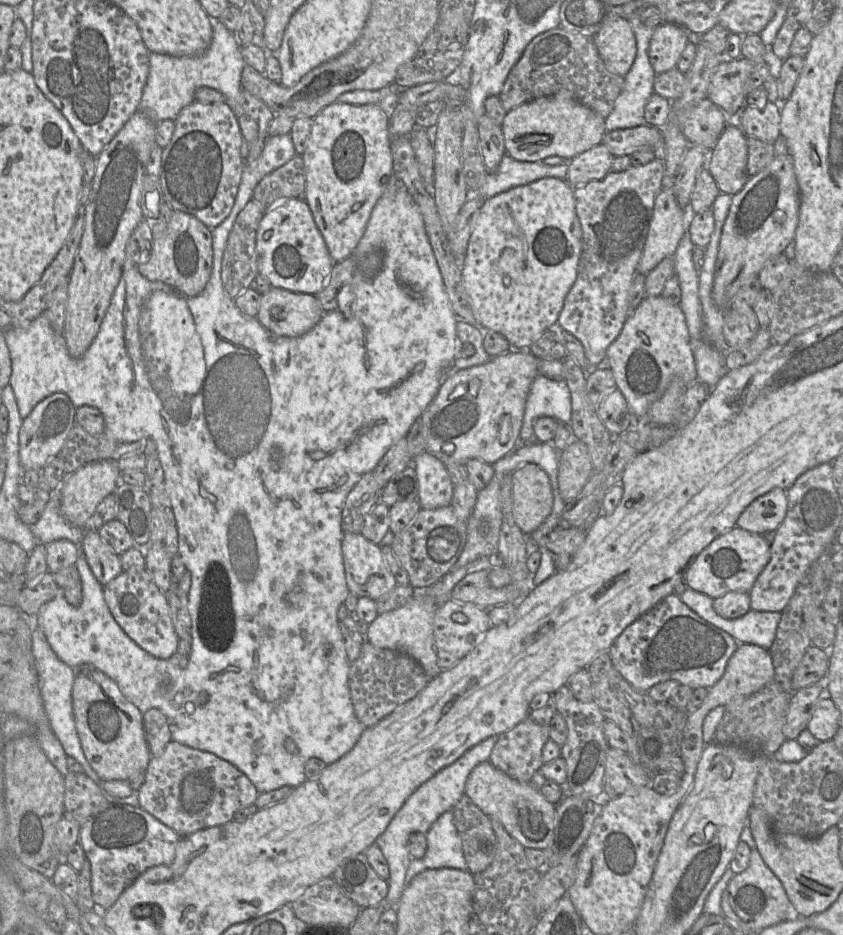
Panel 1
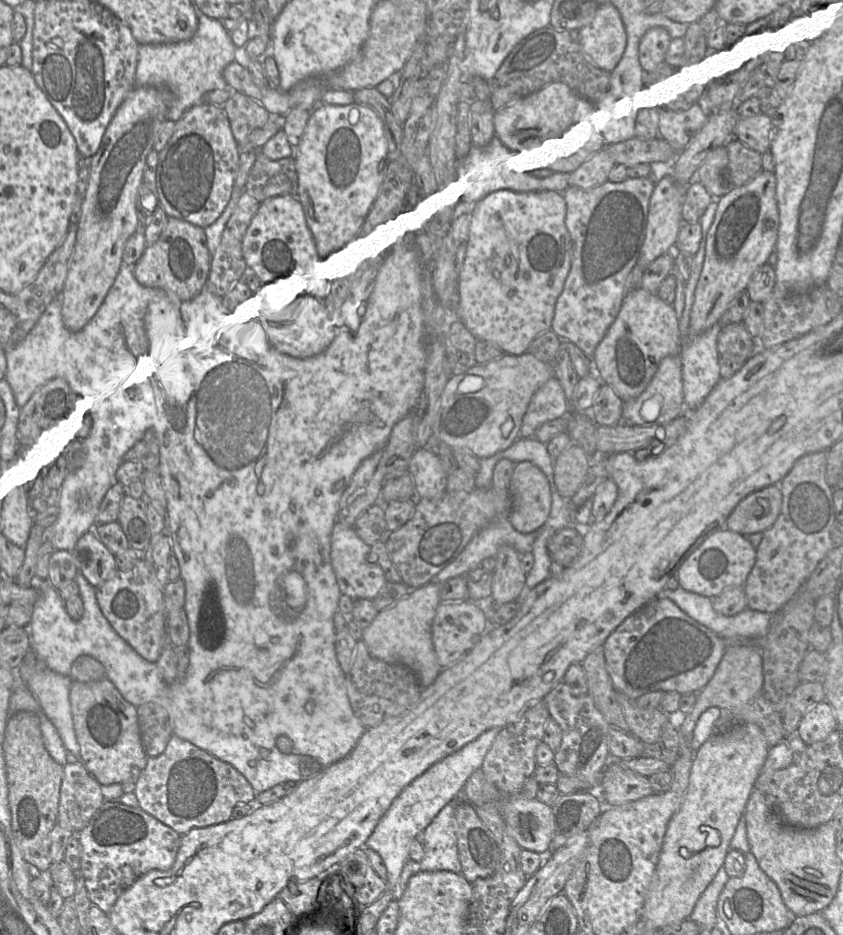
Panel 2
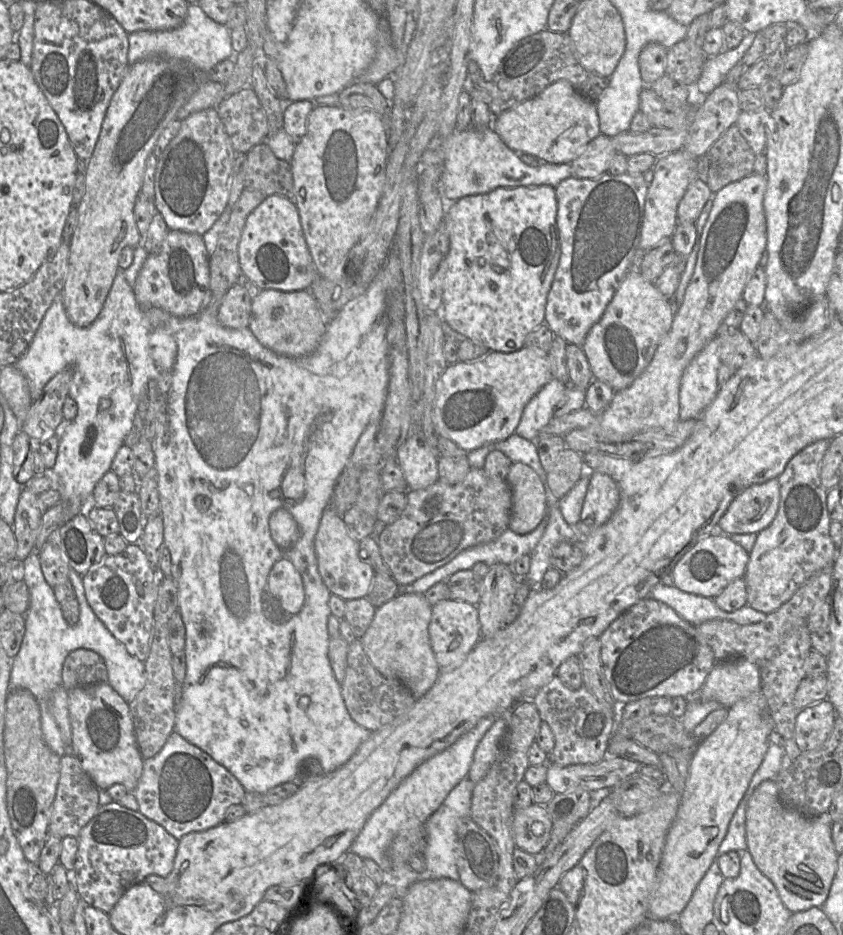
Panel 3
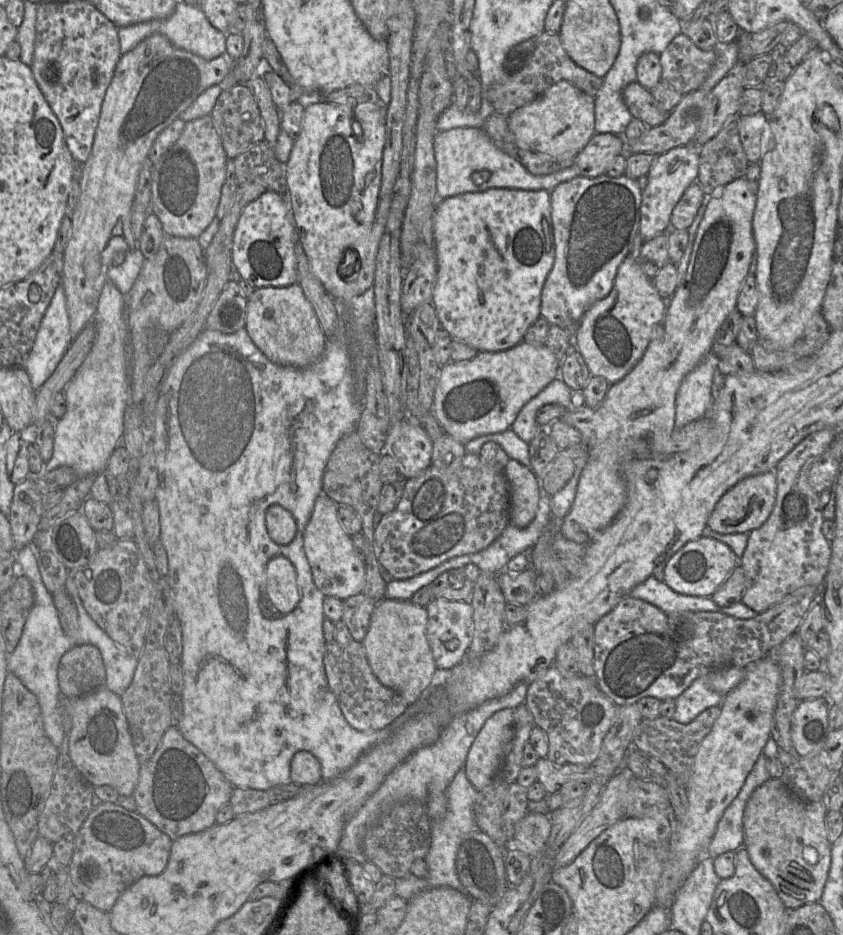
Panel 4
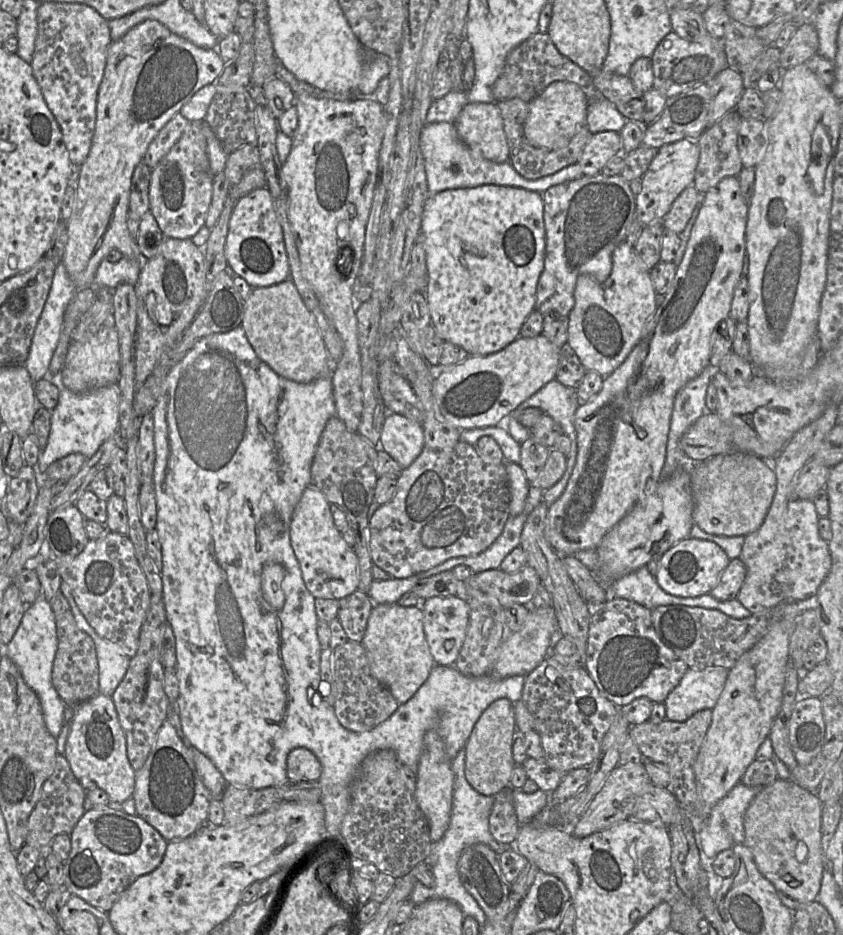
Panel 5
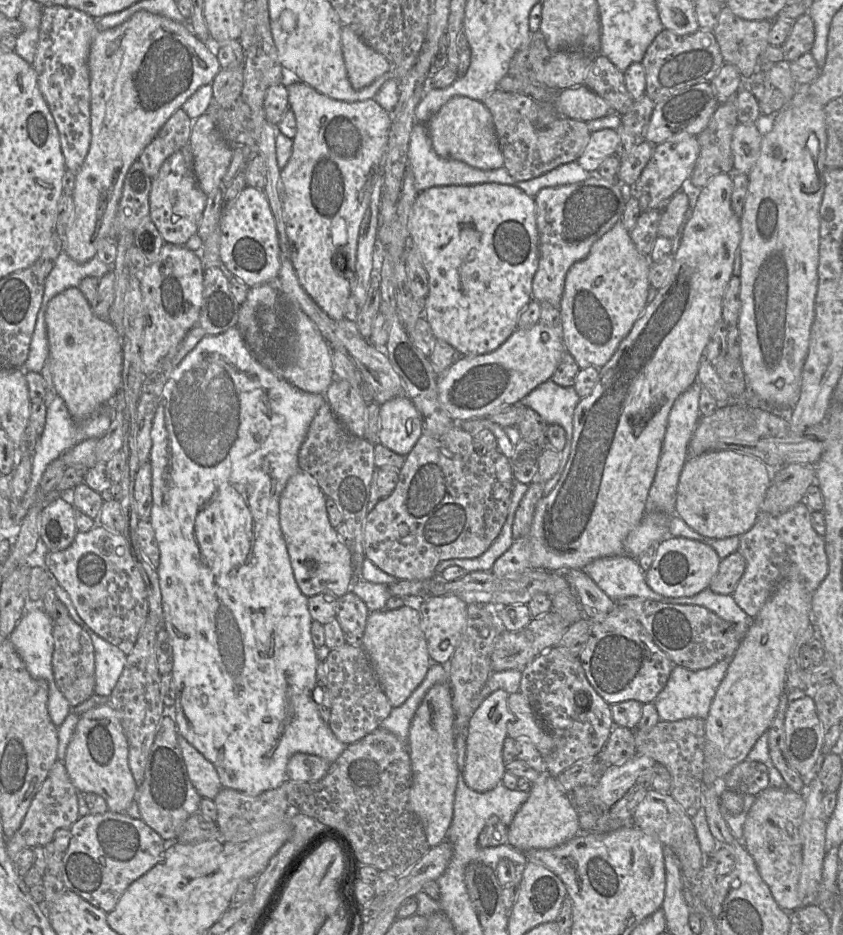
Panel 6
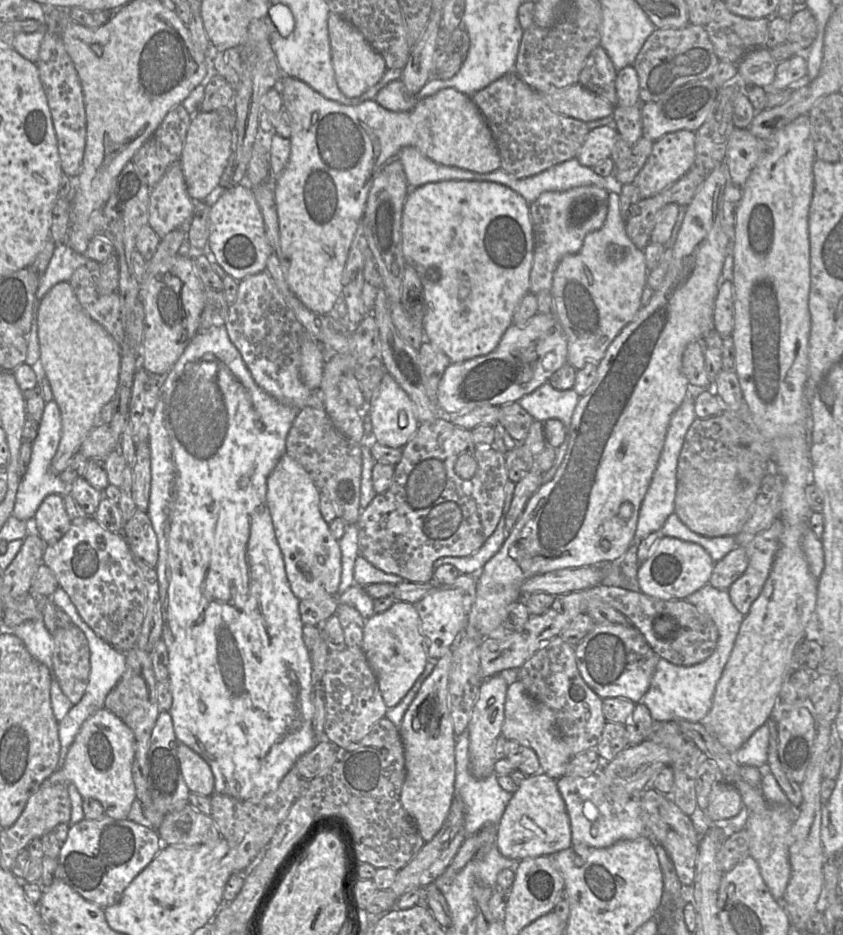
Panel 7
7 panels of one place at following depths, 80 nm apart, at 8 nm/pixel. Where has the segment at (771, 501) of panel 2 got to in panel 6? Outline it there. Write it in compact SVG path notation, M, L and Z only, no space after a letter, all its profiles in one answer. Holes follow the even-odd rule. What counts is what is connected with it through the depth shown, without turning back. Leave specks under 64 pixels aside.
M712 451L688 459L679 479L675 514L709 538L741 536L755 525L771 480L769 467L750 455Z

